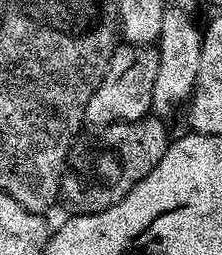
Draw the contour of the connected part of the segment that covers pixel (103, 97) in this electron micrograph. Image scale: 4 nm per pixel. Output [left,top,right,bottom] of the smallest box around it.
[85,44,158,128]

